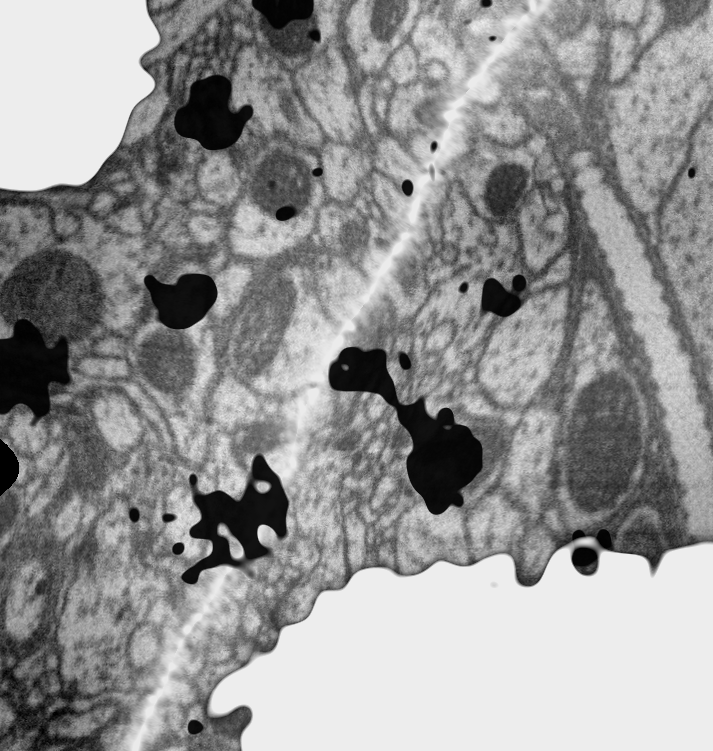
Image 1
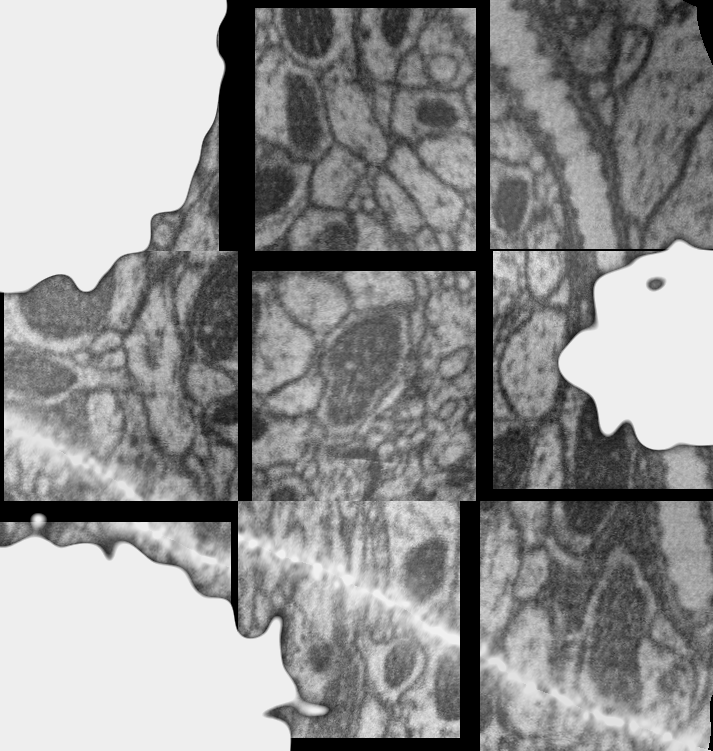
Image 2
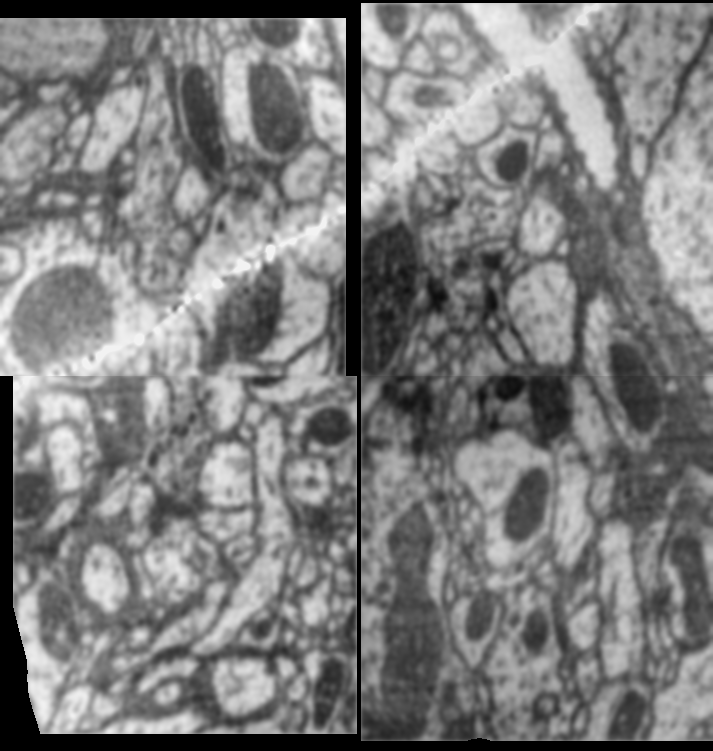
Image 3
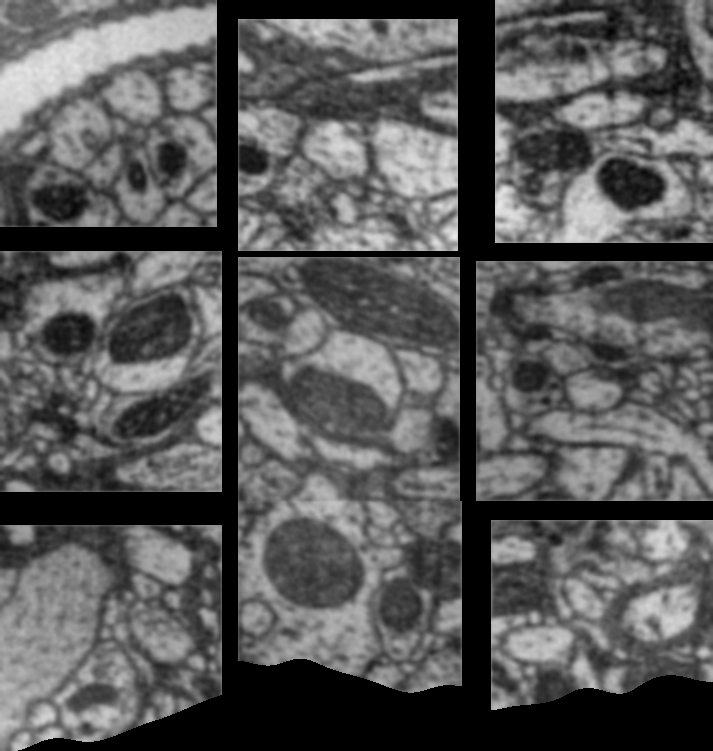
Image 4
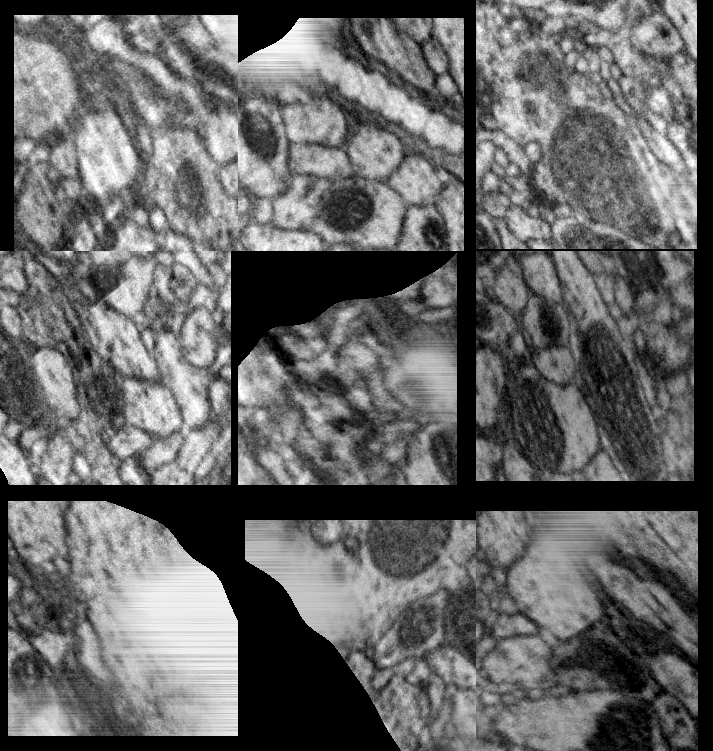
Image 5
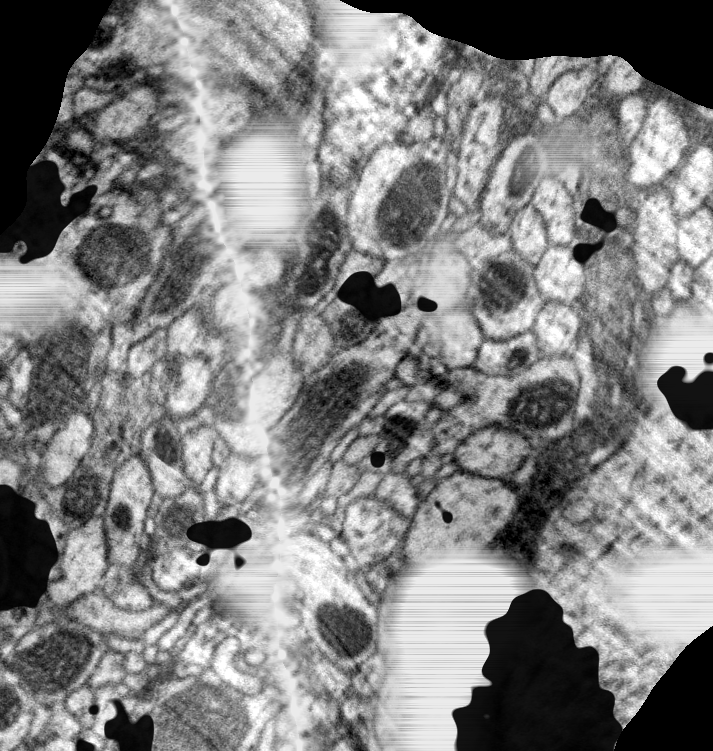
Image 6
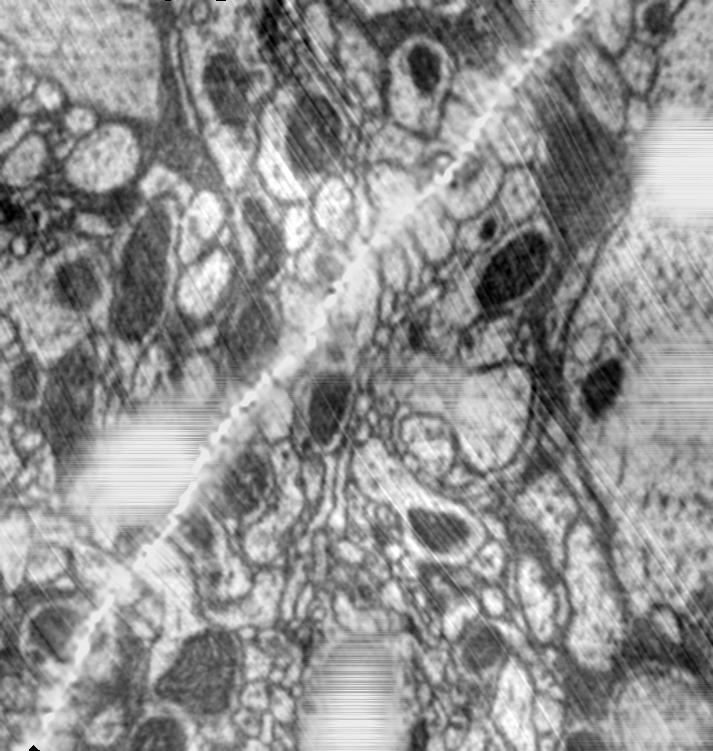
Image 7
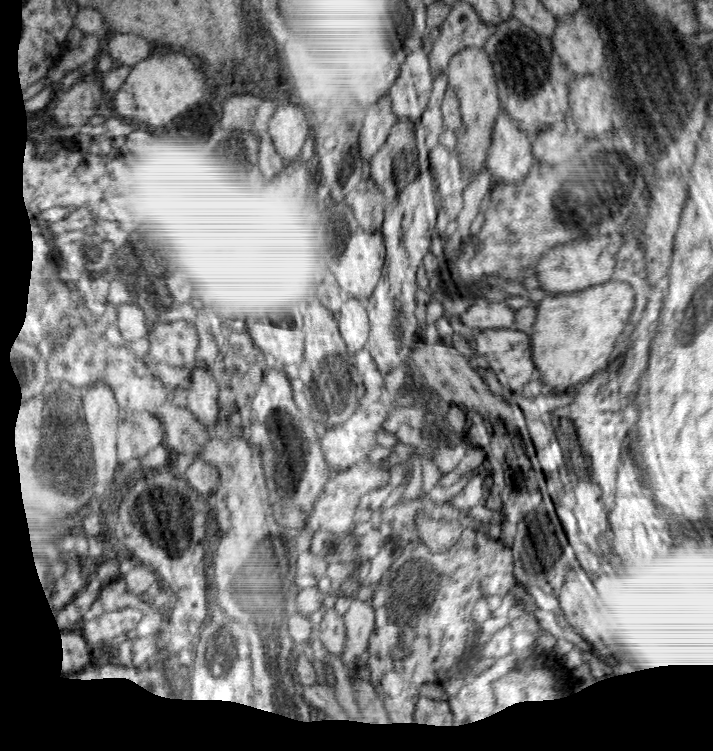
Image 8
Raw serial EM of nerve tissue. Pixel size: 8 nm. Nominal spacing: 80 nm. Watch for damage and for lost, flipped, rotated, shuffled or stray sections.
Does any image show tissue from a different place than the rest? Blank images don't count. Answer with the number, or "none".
none

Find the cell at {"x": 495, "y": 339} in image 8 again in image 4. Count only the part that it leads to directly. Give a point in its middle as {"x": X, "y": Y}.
{"x": 507, "y": 212}

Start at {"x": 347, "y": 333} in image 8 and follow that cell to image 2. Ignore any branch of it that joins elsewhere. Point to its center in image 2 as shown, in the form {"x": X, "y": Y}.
{"x": 295, "y": 400}

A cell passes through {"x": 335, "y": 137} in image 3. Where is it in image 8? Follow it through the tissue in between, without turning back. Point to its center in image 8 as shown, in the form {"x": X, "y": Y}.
{"x": 471, "y": 74}

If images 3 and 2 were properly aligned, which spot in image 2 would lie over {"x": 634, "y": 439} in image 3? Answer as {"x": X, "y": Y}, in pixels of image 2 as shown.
{"x": 570, "y": 542}

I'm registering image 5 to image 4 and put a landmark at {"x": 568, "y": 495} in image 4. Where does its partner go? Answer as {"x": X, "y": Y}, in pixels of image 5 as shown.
{"x": 119, "y": 392}

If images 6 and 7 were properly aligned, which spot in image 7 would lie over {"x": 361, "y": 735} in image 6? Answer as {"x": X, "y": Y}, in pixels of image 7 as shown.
{"x": 520, "y": 624}

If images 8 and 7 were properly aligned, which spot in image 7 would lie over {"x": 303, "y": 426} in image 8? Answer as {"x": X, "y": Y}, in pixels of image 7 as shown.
{"x": 219, "y": 533}

